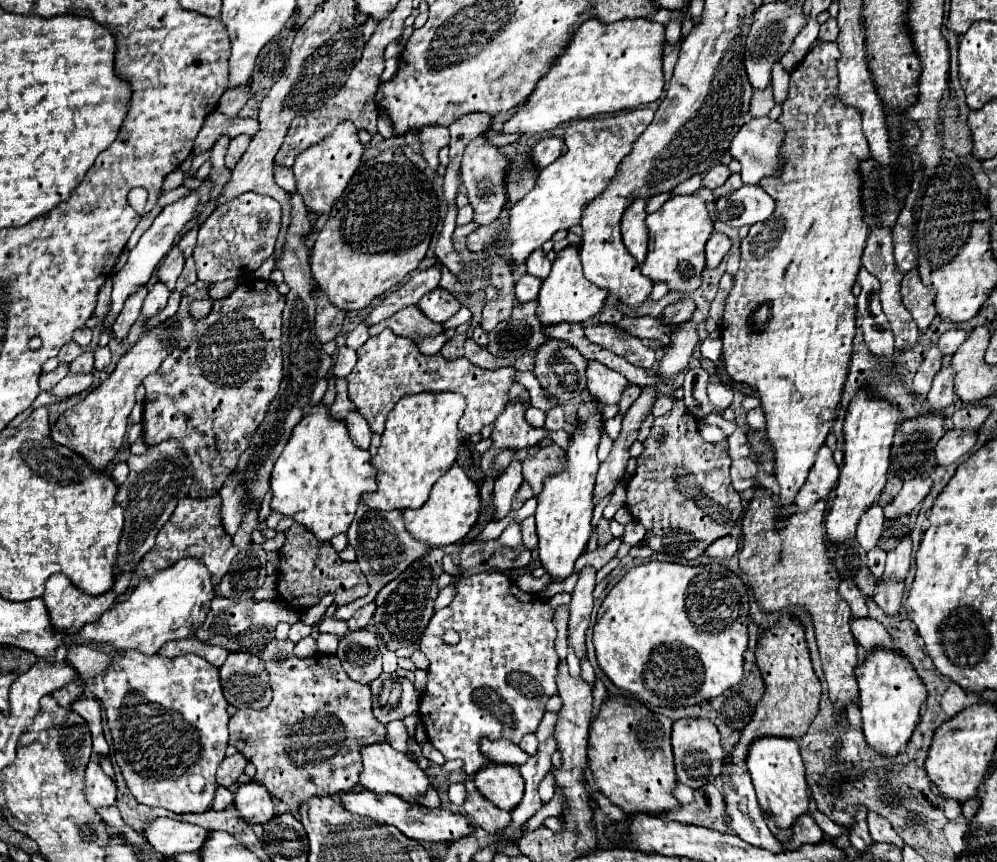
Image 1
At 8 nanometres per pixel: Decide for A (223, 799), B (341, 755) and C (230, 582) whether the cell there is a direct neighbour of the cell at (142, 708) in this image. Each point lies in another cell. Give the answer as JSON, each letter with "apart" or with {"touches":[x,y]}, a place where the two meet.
{"A":{"touches":[213,796]},"B":{"touches":[227,731]},"C":"apart"}

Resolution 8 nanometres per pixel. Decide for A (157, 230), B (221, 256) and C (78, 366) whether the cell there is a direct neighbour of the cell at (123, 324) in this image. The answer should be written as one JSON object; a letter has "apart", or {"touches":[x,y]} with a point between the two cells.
{"A":{"touches":[124,303]},"B":"apart","C":"apart"}

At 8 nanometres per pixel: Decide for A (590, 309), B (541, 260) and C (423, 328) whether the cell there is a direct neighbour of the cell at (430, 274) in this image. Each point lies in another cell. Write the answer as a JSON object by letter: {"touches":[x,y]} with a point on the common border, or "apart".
{"A":"apart","B":"apart","C":{"touches":[393,314]}}

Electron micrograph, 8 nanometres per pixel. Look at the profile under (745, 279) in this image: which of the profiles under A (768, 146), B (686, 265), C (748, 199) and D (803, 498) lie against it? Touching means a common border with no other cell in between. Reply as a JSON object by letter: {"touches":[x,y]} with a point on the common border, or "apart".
{"A":{"touches":[777,153]},"B":"apart","C":{"touches":[774,207]},"D":{"touches":[807,476]}}

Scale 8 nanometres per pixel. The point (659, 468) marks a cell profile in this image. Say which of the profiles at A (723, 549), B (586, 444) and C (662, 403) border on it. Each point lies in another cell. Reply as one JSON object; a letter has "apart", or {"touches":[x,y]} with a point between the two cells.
{"A":{"touches":[716,540]},"B":"apart","C":{"touches":[668,411]}}

